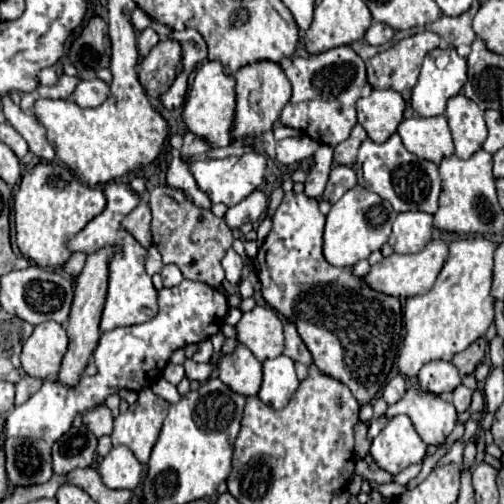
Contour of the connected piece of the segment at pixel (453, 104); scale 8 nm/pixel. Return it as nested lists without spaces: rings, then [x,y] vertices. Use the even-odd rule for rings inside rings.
[[[457,94],[447,102],[445,118],[453,134],[455,156],[459,156],[461,160],[471,158],[487,140],[487,126],[483,120],[483,112],[467,96]]]

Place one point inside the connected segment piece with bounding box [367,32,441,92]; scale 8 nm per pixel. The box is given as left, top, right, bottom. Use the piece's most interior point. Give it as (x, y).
(397, 68)

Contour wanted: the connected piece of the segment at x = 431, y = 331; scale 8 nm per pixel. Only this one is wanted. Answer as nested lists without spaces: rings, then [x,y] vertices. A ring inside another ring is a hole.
[[[463,238],[455,240],[449,246],[449,258],[443,264],[433,288],[423,296],[407,298],[403,308],[404,328],[407,330],[403,340],[403,350],[399,354],[399,374],[415,378],[423,364],[431,360],[451,360],[457,352],[465,350],[471,342],[481,338],[489,324],[493,322],[493,298],[489,296],[491,276],[493,276],[493,252],[497,244],[485,238]]]

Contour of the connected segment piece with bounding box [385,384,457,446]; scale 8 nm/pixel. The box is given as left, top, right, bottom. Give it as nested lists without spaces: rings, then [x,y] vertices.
[[[419,384],[407,390],[407,396],[401,398],[395,406],[388,406],[385,413],[390,419],[398,414],[407,414],[413,420],[419,438],[433,446],[441,446],[457,426],[455,406],[435,398],[429,392],[423,392]]]

